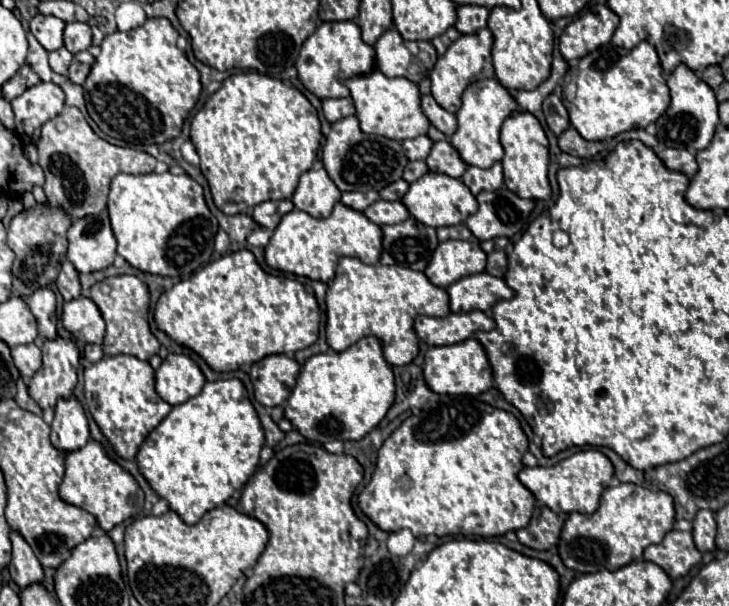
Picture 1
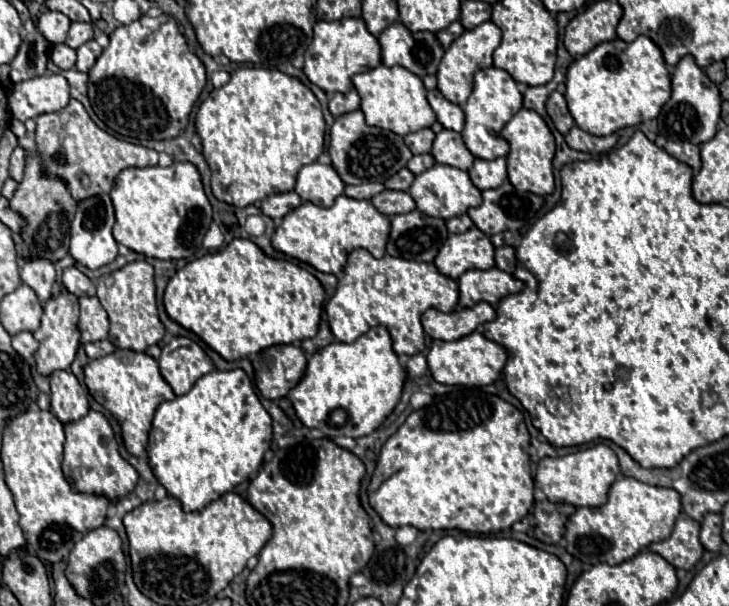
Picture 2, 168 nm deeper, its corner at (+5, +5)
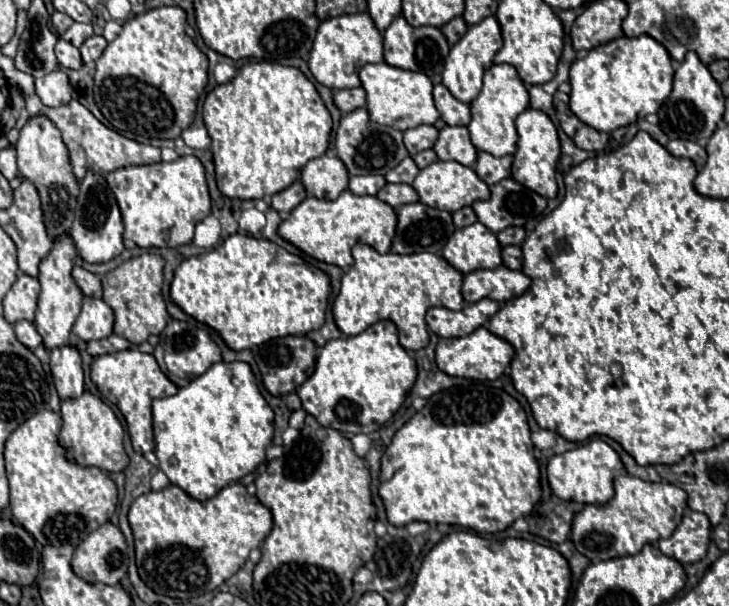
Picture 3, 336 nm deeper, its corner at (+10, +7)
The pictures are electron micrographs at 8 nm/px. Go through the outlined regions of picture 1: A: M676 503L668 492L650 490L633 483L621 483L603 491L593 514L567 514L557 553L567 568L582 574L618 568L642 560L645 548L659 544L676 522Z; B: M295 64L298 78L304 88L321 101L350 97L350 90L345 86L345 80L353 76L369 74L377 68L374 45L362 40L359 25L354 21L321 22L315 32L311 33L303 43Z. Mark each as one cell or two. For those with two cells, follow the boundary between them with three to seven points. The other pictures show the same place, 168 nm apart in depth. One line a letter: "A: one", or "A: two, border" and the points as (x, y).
A: one
B: one

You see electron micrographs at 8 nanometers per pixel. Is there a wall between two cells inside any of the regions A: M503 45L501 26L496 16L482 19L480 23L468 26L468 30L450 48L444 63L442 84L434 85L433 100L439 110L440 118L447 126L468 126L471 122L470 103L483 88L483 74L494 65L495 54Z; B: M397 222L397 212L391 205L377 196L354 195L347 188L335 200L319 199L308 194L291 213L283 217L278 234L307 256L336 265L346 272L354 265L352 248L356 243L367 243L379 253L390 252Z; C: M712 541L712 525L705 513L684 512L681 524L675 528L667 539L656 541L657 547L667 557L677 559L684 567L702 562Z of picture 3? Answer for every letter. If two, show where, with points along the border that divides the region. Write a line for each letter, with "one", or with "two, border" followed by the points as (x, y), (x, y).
A: two, border (441, 84), (457, 98), (469, 104)
B: one
C: one

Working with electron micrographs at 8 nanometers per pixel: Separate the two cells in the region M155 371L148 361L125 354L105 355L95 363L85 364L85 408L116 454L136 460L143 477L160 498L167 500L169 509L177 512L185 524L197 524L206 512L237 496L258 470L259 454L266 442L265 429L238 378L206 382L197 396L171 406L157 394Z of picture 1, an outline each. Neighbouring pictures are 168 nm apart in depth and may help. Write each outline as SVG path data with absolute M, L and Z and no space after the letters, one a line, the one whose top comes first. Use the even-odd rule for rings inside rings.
M125 354L105 355L95 363L85 364L83 397L85 408L121 458L136 460L145 437L171 411L172 406L157 394L155 371L148 361Z
M235 377L206 382L201 393L197 394L197 396L189 398L189 400L183 402L183 404L172 406L169 414L167 414L167 416L163 418L163 421L145 437L144 442L142 442L141 447L139 447L139 452L136 455L136 462L141 474L145 477L147 482L149 482L149 485L155 490L156 494L160 496L160 498L167 500L169 509L177 512L185 524L197 524L199 519L203 517L206 512L224 505L232 496L237 496L237 494L242 491L243 487L247 485L247 481L255 474L255 471L258 470L259 454L266 442L265 429L263 429L257 411L253 407L249 399L249 394L245 389L243 382Z

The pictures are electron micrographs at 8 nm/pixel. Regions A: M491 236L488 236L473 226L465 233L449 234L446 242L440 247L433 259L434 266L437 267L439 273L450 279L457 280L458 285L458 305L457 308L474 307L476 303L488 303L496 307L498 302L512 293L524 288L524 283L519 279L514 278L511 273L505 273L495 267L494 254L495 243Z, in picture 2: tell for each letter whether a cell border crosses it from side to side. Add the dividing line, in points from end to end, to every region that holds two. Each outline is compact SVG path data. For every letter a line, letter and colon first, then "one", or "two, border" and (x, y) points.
A: two, border (494, 266), (484, 269), (469, 268), (456, 279)

